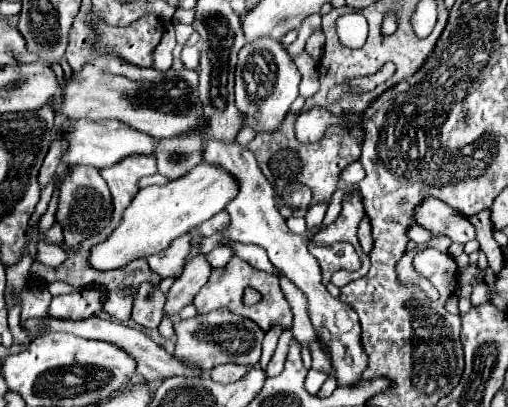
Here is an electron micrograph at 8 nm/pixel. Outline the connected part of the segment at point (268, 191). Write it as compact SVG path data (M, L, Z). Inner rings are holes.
M209 141L205 147L205 161L217 163L223 171L229 171L239 183L237 197L227 205L227 211L231 215L231 223L225 233L217 233L213 237L207 237L199 243L199 253L209 253L213 247L217 247L223 239L233 239L239 243L255 243L263 247L269 255L269 261L283 271L283 275L299 287L307 297L307 315L311 323L317 329L319 339L327 345L327 351L331 353L331 365L337 375L339 385L355 385L359 383L359 375L363 373L367 365L367 355L361 347L361 327L357 313L343 301L329 295L325 285L321 283L321 267L317 259L307 251L309 235L295 235L287 229L285 219L275 207L275 189L273 185L261 175L261 169L257 167L257 161L253 159L251 151L245 147L239 147L235 143L215 143Z

